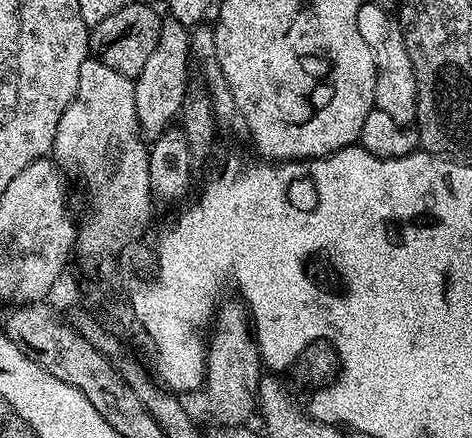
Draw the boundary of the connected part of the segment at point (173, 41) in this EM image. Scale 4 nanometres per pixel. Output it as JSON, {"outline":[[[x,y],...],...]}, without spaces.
{"outline":[[[164,18],[161,25],[161,37],[157,39],[157,49],[153,49],[149,61],[145,61],[145,69],[141,69],[141,73],[133,79],[133,83],[136,83],[133,97],[137,101],[137,126],[143,132],[144,140],[154,141],[176,122],[186,99],[189,84],[187,59],[191,58],[189,28],[173,18]]]}

